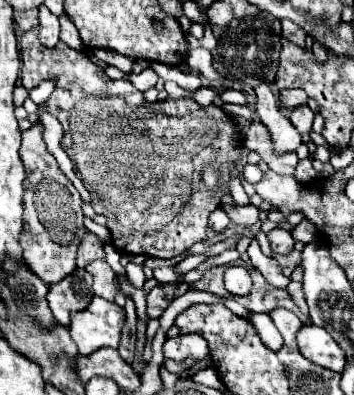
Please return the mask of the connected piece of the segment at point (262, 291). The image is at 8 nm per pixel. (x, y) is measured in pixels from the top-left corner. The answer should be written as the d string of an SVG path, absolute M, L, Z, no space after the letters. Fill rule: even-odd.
M243 263L247 267L247 271L251 273L253 279L253 287L249 291L249 295L245 297L235 297L239 305L243 305L249 313L271 313L277 307L285 307L289 311L293 311L295 315L299 315L303 319L303 323L307 323L309 319L303 317L299 313L299 307L291 301L289 293L285 289L275 289L273 285L269 285L265 281L265 277L251 265L251 263Z

